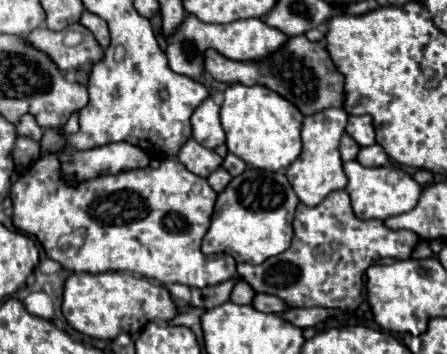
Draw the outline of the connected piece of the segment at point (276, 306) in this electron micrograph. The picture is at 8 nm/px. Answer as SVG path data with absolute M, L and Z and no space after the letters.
M256 294L252 306L260 312L274 312L274 314L280 314L286 308L286 304L278 296L270 296L270 294Z

